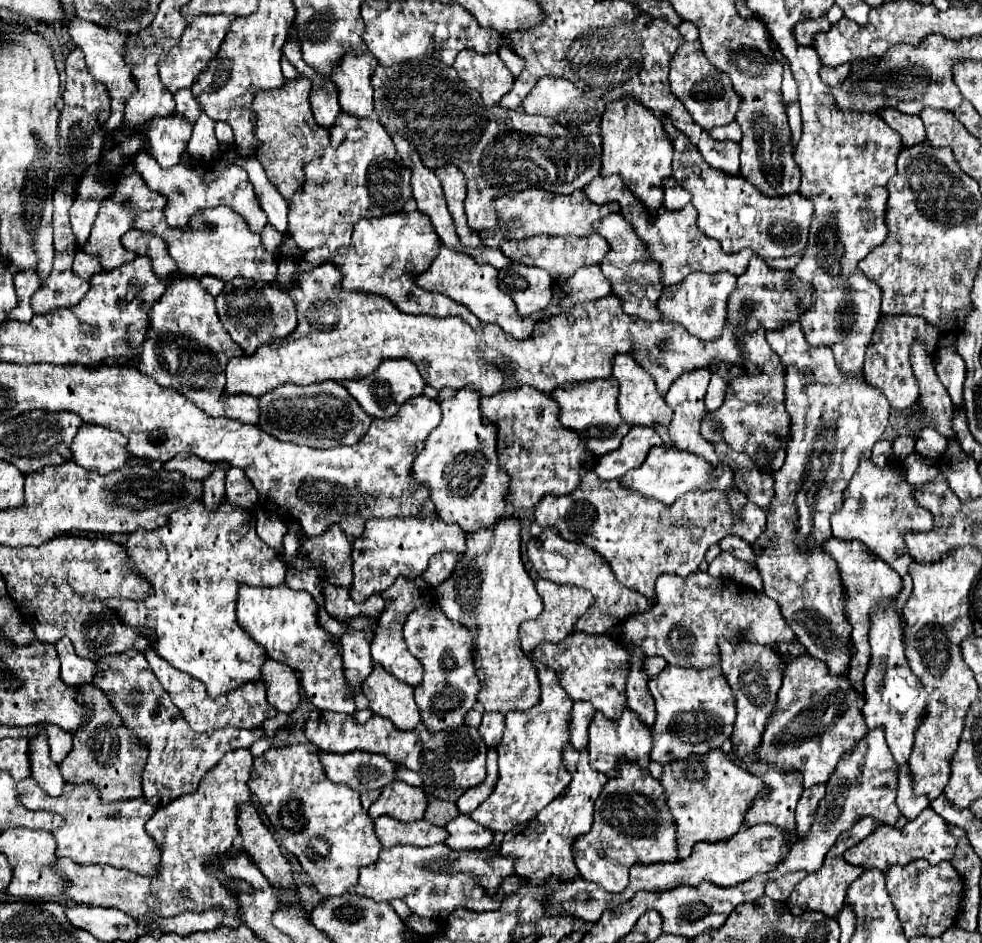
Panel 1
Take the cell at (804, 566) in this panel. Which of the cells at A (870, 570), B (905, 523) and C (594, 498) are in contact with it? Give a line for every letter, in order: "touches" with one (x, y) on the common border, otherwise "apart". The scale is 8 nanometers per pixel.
A: touches (845, 601)
B: touches (843, 494)
C: touches (764, 529)

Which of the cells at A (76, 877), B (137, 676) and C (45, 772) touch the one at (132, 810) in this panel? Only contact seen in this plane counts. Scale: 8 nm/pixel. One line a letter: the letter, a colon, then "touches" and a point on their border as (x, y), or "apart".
A: touches (127, 868)
B: touches (149, 802)
C: touches (44, 790)

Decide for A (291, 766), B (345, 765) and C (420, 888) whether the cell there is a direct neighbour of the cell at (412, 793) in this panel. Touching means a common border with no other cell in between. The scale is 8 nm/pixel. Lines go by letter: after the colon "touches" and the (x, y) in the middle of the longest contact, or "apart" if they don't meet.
A: touches (369, 815)
B: touches (389, 783)
C: apart

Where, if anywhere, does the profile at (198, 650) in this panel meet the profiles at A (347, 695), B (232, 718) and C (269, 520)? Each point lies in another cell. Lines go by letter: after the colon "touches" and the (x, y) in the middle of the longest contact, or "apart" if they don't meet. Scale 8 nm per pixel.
A: touches (236, 613)
B: touches (204, 684)
C: touches (261, 537)

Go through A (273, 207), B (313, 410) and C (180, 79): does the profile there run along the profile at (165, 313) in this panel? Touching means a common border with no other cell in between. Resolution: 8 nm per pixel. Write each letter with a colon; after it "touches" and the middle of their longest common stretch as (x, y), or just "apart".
A: apart
B: touches (257, 411)
C: apart

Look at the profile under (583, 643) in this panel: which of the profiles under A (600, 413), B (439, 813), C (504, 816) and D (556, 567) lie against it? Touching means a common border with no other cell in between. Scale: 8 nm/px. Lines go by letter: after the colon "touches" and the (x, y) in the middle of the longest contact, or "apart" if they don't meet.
A: apart
B: apart
C: touches (558, 679)
D: touches (588, 632)

